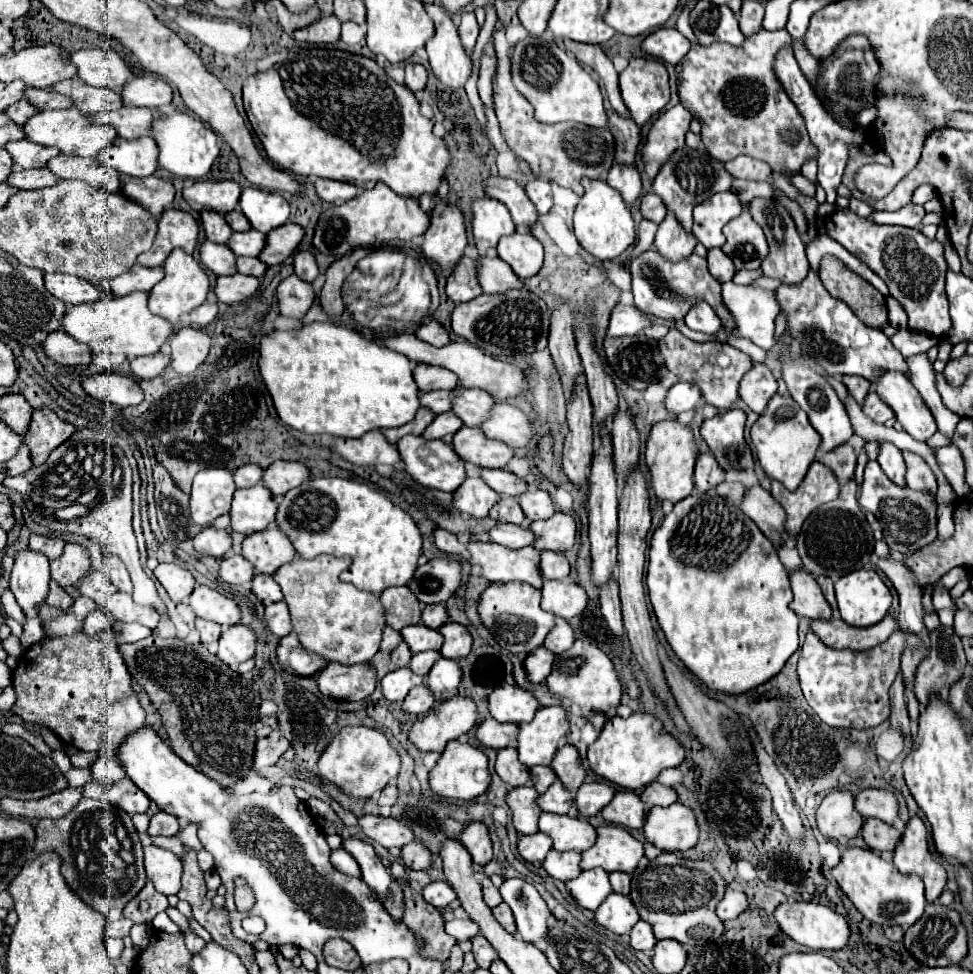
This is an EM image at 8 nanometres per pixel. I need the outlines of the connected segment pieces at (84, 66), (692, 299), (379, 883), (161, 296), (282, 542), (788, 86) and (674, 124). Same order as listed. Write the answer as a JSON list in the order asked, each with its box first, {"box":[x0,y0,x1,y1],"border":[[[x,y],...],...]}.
[{"box":[72,50,132,92],"border":[[[78,50],[72,54],[72,62],[78,68],[78,76],[86,84],[104,86],[116,92],[120,92],[124,82],[132,76],[130,66],[114,50]]]},{"box":[630,250,766,362],"border":[[[646,250],[638,258],[630,262],[630,272],[632,272],[632,294],[634,294],[634,304],[644,312],[652,314],[656,318],[666,318],[666,320],[684,320],[684,314],[696,304],[696,302],[708,302],[716,314],[722,318],[728,334],[728,344],[746,352],[754,362],[764,362],[766,352],[746,338],[734,338],[732,336],[732,316],[728,314],[728,308],[722,302],[720,296],[720,282],[712,278],[712,274],[706,268],[706,258],[700,258],[696,254],[690,254],[688,258],[682,258],[680,262],[668,262],[668,258],[656,254],[656,250]]]},{"box":[342,836,402,920],"border":[[[350,836],[342,840],[342,846],[356,858],[362,870],[362,880],[376,892],[386,910],[396,920],[402,920],[402,890],[388,872],[388,868],[382,864],[382,860],[376,856],[372,844]]]},{"box":[148,248,210,322],"border":[[[178,248],[172,250],[164,262],[164,272],[166,272],[166,276],[152,288],[150,300],[148,300],[148,308],[154,314],[158,314],[170,322],[176,322],[182,314],[188,314],[206,302],[206,296],[210,292],[210,278],[194,256],[184,254],[184,250],[178,250]]]},{"box":[242,526,296,574],"border":[[[274,526],[250,534],[242,544],[242,556],[254,564],[256,572],[274,574],[282,564],[296,558],[296,550],[292,542],[288,542],[288,536]]]},{"box":[774,46,866,204],"border":[[[790,46],[780,48],[780,54],[776,54],[776,58],[774,58],[774,74],[776,74],[778,82],[784,84],[784,90],[788,90],[788,96],[796,102],[796,108],[800,110],[800,116],[806,122],[806,130],[808,130],[808,134],[812,138],[812,144],[816,144],[816,148],[818,148],[818,182],[828,194],[828,204],[834,204],[836,198],[838,198],[836,188],[842,182],[842,174],[844,174],[844,168],[846,168],[850,146],[862,146],[866,142],[866,130],[862,130],[862,128],[848,130],[848,128],[840,126],[838,122],[834,122],[834,118],[828,116],[826,108],[822,106],[822,102],[814,94],[810,82],[802,74]]]},{"box":[642,104,692,164],"border":[[[682,104],[660,114],[660,118],[652,124],[648,132],[648,140],[642,150],[644,162],[664,164],[672,156],[672,152],[676,152],[676,148],[682,148],[690,120],[692,114]]]}]

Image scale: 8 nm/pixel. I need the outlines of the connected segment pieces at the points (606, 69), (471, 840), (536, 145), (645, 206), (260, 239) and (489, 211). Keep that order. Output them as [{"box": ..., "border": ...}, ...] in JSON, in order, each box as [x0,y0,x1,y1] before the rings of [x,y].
[{"box":[564,40,630,116],"border":[[[564,40],[564,46],[586,66],[590,66],[594,72],[598,72],[600,80],[604,82],[604,88],[606,88],[606,94],[608,94],[608,100],[614,108],[616,114],[620,116],[630,116],[628,114],[628,108],[624,106],[622,102],[622,96],[620,96],[620,88],[618,88],[618,72],[614,70],[614,64],[610,62],[610,58],[602,52],[600,46],[596,44],[580,44],[580,42],[572,42],[572,40]]]},{"box":[460,822,492,866],"border":[[[484,822],[468,824],[464,828],[460,840],[468,848],[468,852],[472,854],[474,864],[484,866],[484,864],[488,864],[492,860],[492,840],[490,840],[488,826]]]},{"box":[492,28,614,196],"border":[[[498,28],[498,30],[494,32],[494,36],[492,36],[492,40],[494,40],[494,50],[496,50],[496,60],[498,60],[496,78],[494,78],[494,110],[496,110],[496,118],[498,118],[498,122],[500,122],[502,138],[506,140],[506,144],[510,146],[510,150],[514,150],[514,152],[516,152],[522,160],[526,160],[526,162],[530,164],[530,168],[536,172],[536,176],[538,176],[538,178],[546,178],[546,180],[550,180],[550,182],[556,182],[558,186],[562,186],[562,188],[570,188],[570,190],[574,190],[578,196],[582,196],[582,184],[580,184],[580,180],[582,180],[584,176],[588,176],[588,178],[592,178],[592,180],[598,180],[598,178],[602,178],[602,174],[604,174],[604,172],[608,172],[608,170],[612,168],[612,162],[614,162],[614,138],[612,138],[610,130],[606,130],[606,128],[600,128],[600,130],[596,132],[596,130],[590,130],[590,126],[582,126],[582,124],[576,124],[576,122],[540,124],[540,122],[534,118],[534,114],[532,114],[532,104],[530,104],[526,98],[522,98],[522,94],[516,90],[516,86],[514,86],[514,82],[512,82],[512,74],[510,74],[510,44],[508,44],[508,40],[506,40],[506,36],[504,36],[504,34],[506,34],[506,32],[504,32],[504,28]]]},{"box":[640,192,668,224],"border":[[[652,192],[642,198],[640,210],[642,210],[642,216],[644,216],[644,218],[654,220],[656,224],[660,224],[660,222],[664,220],[666,212],[668,212],[666,206],[664,206],[664,202],[662,202],[662,198],[660,198],[658,194],[652,194]]]},{"box":[228,230,266,256],"border":[[[258,230],[234,232],[228,246],[236,256],[260,256],[266,246],[266,234]]]},{"box":[472,198,516,254],"border":[[[478,198],[472,204],[472,232],[478,254],[494,248],[502,236],[516,232],[508,208],[494,198]]]}]

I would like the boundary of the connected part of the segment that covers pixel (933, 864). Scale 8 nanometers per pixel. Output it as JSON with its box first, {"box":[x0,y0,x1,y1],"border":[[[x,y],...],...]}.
{"box":[894,816,946,902],"border":[[[916,816],[908,822],[894,852],[894,864],[902,874],[918,874],[926,884],[926,900],[934,902],[946,886],[946,870],[928,848],[928,830]]]}

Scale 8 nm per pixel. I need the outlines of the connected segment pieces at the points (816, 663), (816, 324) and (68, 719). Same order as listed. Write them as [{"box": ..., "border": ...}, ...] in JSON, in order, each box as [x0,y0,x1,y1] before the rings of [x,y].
[{"box":[798,632,920,730],"border":[[[808,632],[800,650],[798,678],[810,708],[832,728],[856,728],[866,730],[882,724],[890,716],[888,690],[900,670],[900,656],[906,646],[920,646],[920,638],[894,632],[882,646],[870,650],[834,650]]]},{"box":[780,270,908,382],"border":[[[816,270],[808,272],[808,278],[800,286],[780,286],[780,308],[788,318],[788,332],[792,338],[804,340],[804,354],[816,356],[816,364],[828,374],[858,374],[870,382],[878,382],[882,372],[898,370],[908,376],[908,364],[904,356],[892,346],[882,330],[870,328],[842,302],[828,294],[820,284]]]},{"box":[12,624,132,752],"border":[[[112,624],[94,636],[88,636],[84,634],[84,630],[78,630],[68,638],[42,638],[40,642],[24,650],[24,654],[18,658],[18,664],[12,672],[12,686],[16,690],[16,702],[12,706],[12,712],[16,716],[26,722],[50,728],[66,746],[74,746],[84,752],[100,750],[102,726],[110,716],[112,704],[132,694],[132,680],[118,650],[116,630],[112,628]]]}]

